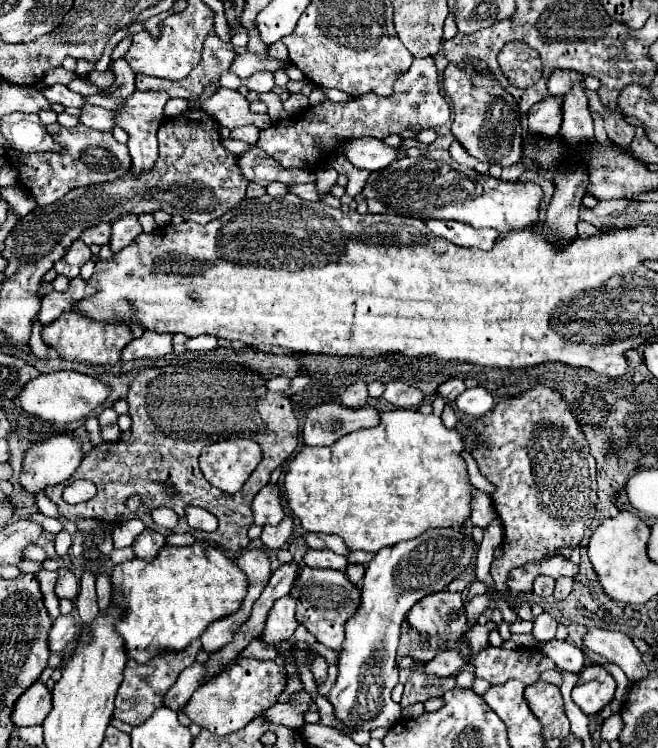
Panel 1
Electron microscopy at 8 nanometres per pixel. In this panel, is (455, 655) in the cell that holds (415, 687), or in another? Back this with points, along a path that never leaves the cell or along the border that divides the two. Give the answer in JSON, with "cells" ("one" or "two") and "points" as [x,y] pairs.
{"cells":"two","points":[[423,667],[423,671],[425,671],[427,675],[436,675],[438,678],[454,676]]}

